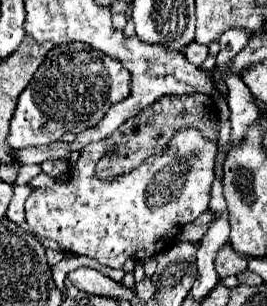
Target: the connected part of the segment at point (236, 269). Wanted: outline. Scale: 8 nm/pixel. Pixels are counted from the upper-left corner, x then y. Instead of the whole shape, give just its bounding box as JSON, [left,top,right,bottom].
[216,245,246,279]

